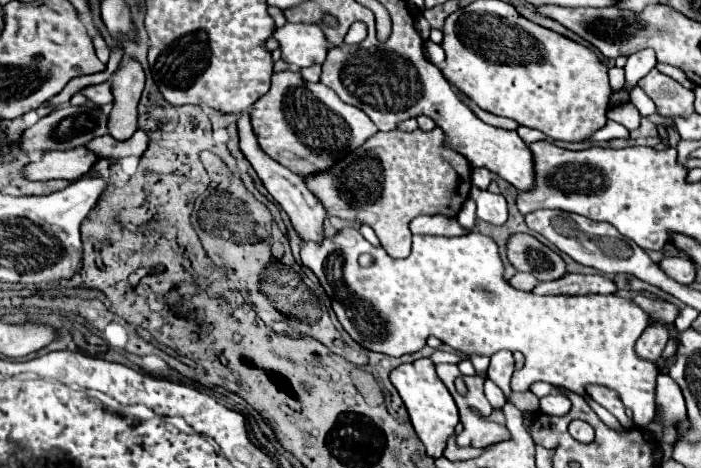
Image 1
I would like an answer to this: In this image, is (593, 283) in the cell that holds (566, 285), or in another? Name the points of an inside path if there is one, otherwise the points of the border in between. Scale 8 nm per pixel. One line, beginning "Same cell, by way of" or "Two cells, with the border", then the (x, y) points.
Same cell, by way of (572, 279), (580, 281)

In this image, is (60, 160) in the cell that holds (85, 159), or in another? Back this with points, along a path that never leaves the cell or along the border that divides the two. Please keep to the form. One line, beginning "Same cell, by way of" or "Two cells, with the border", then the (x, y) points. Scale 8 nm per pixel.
Same cell, by way of (73, 163)

